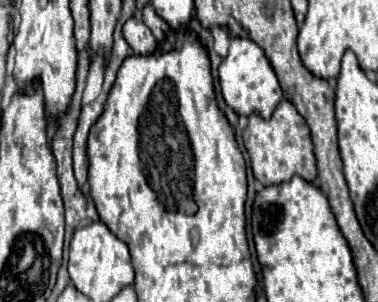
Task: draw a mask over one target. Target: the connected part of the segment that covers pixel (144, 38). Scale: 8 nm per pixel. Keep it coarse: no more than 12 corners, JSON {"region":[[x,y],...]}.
{"region":[[141,18],[123,24],[123,36],[135,54],[149,54],[157,40]]}

